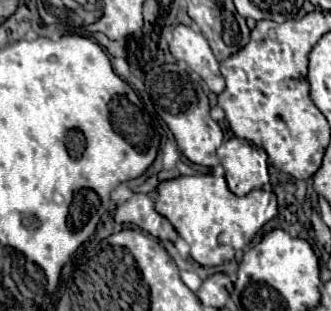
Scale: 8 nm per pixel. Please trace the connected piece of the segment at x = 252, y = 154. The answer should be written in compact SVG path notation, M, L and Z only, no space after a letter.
M231 138L217 150L217 156L225 168L225 178L233 194L245 196L269 182L267 154L249 140Z

